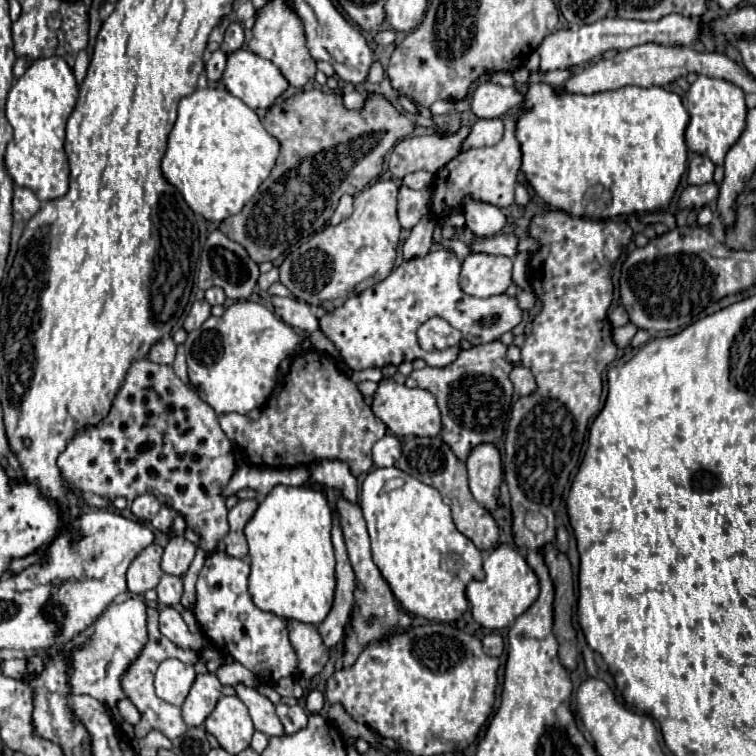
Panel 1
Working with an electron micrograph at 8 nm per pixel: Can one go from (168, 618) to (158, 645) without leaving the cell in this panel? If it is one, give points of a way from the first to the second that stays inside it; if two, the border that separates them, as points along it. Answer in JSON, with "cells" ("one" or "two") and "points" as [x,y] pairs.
{"cells":"two","points":[[159,611],[159,631],[177,647],[180,647],[184,650],[195,651],[196,654],[201,655]]}

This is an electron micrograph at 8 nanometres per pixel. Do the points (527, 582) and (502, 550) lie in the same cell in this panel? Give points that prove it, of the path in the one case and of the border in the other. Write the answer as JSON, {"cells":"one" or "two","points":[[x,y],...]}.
{"cells":"one","points":[[517,585]]}

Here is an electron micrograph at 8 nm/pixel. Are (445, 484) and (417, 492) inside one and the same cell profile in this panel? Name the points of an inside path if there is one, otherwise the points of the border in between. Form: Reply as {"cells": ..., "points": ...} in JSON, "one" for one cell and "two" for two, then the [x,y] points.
{"cells":"two","points":[[396,466],[401,471],[407,472],[411,477],[422,481],[425,485],[435,487],[449,504],[457,529],[465,535]]}

